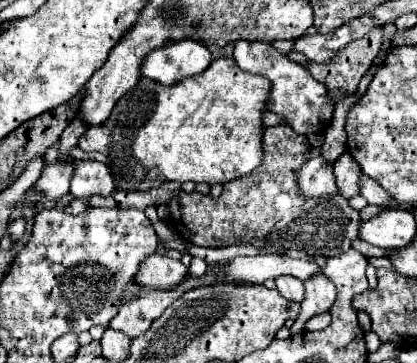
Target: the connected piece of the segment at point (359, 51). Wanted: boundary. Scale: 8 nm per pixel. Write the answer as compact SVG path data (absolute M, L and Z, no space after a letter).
M384 26L372 28L364 38L354 40L354 42L350 42L346 48L338 50L332 60L320 62L320 64L318 64L318 62L308 62L308 64L304 64L304 68L312 74L314 80L322 82L322 84L328 88L332 100L338 102L338 100L342 100L342 96L348 96L348 94L352 94L352 92L358 88L360 78L362 78L362 76L366 74L366 70L372 66L374 58L378 56L378 52L380 52L380 48L382 48L382 38L384 38Z

